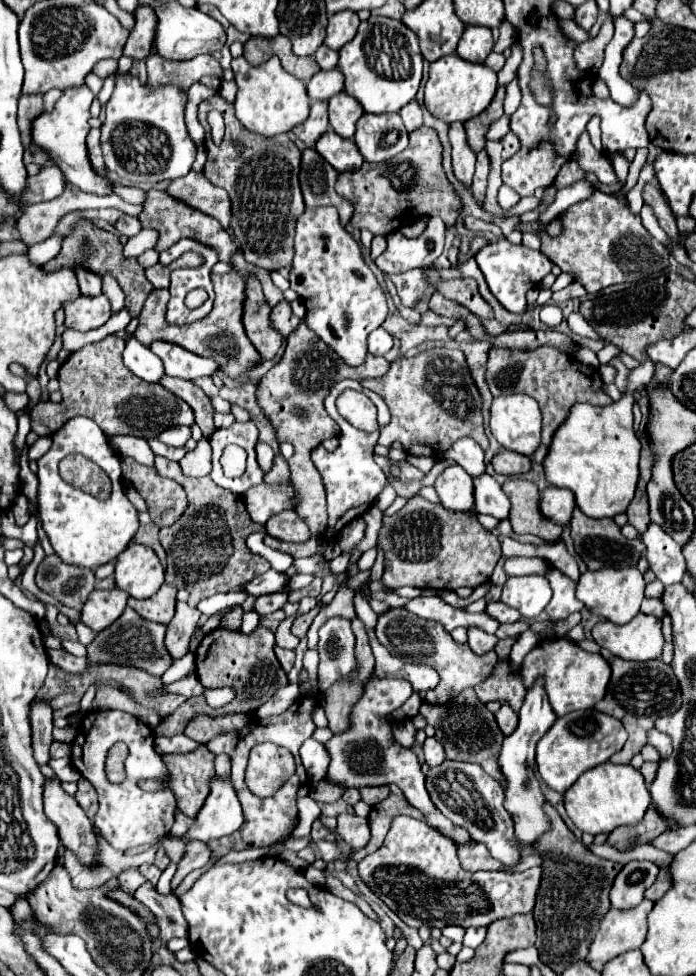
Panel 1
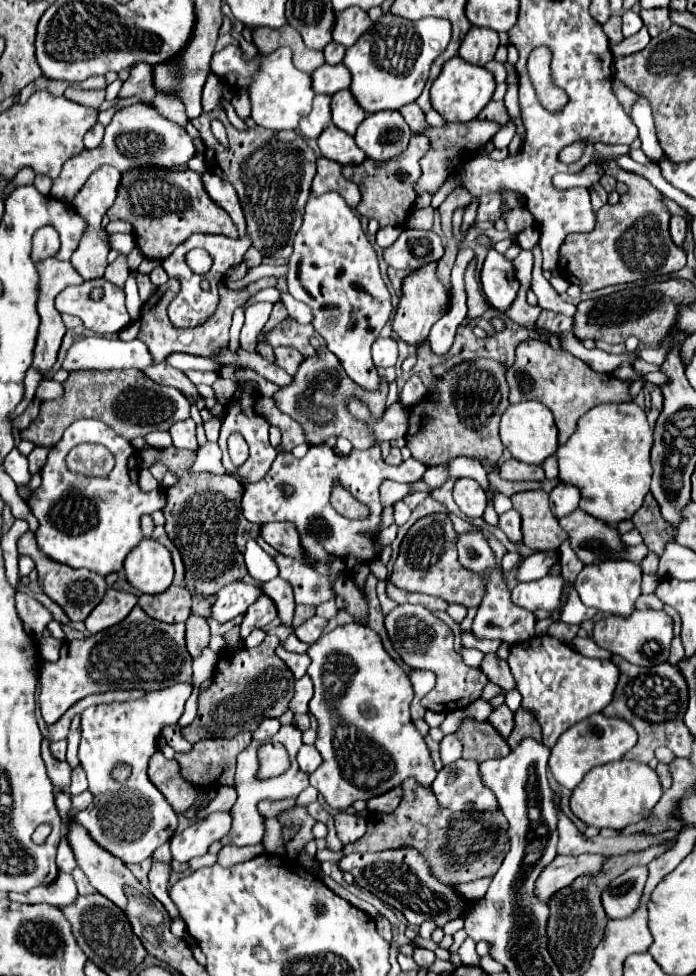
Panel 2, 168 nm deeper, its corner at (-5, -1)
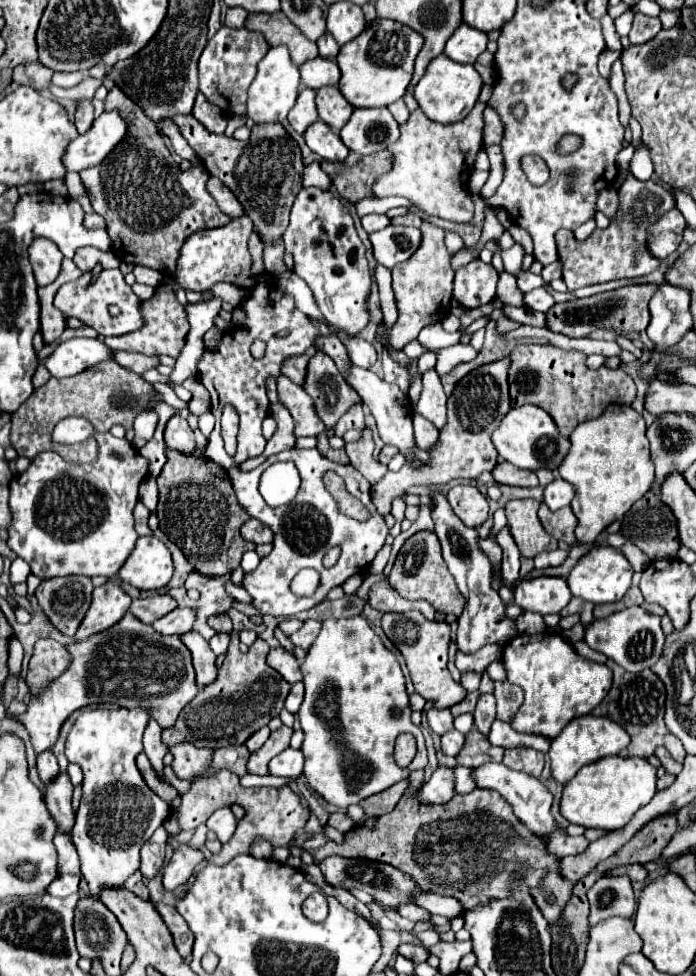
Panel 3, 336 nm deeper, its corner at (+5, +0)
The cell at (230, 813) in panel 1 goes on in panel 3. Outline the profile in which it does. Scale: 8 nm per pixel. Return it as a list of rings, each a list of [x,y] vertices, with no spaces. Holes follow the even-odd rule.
[[[180,846],[176,848],[174,856],[162,870],[162,886],[170,892],[174,892],[178,886],[186,884],[188,878],[192,876],[194,868],[204,860],[200,850],[192,850],[190,846]]]

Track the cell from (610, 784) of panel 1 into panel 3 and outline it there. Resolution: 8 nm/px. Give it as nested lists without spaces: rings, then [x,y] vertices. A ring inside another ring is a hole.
[[[604,756],[594,764],[580,768],[580,772],[564,786],[560,812],[562,816],[584,828],[618,830],[624,828],[632,816],[646,806],[656,794],[656,768],[642,758]]]

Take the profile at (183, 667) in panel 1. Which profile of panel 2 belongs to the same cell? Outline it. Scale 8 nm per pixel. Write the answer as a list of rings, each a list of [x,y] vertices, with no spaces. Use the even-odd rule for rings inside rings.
[[[176,683],[158,691],[146,693],[142,699],[128,703],[96,705],[82,713],[82,739],[78,747],[78,759],[86,771],[94,801],[88,809],[76,815],[92,839],[106,851],[120,857],[124,863],[140,863],[150,857],[160,845],[164,845],[178,827],[176,811],[162,797],[162,793],[150,783],[146,769],[148,759],[156,753],[158,737],[166,723],[176,723],[184,711],[184,703],[192,693],[192,683]],[[118,763],[128,763],[132,775],[128,781],[118,783],[110,777],[110,769]]]

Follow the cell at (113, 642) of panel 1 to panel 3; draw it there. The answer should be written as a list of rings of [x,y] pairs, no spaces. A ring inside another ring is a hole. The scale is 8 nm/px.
[[[130,612],[110,630],[66,648],[74,658],[70,670],[56,678],[40,698],[31,695],[26,712],[18,716],[30,734],[36,754],[50,750],[66,718],[84,706],[116,704],[122,708],[146,708],[162,728],[170,728],[182,708],[200,692],[194,684],[190,650],[182,644],[180,636],[154,634],[148,624],[142,624]]]

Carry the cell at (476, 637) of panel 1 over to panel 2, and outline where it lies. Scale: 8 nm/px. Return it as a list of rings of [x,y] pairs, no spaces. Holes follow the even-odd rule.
[[[486,653],[484,659],[482,659],[482,667],[480,667],[486,677],[500,685],[504,691],[510,691],[514,689],[514,679],[512,679],[512,673],[510,673],[510,667],[504,659],[500,659],[496,653]]]

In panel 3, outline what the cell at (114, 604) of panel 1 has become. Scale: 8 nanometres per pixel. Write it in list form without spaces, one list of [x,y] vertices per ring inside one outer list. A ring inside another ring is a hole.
[[[108,580],[100,588],[94,588],[92,606],[86,618],[82,620],[82,626],[78,628],[76,640],[88,640],[90,636],[112,628],[128,612],[130,602],[130,596],[122,590],[122,586],[116,580]]]

